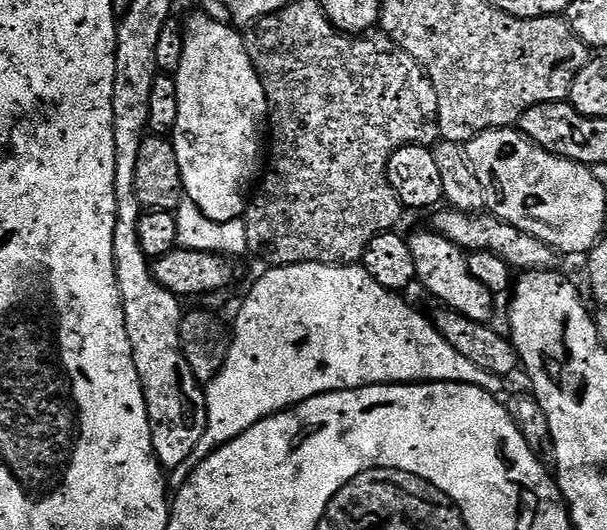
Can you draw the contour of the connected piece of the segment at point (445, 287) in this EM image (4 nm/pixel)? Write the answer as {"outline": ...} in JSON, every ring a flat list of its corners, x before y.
{"outline":[[432,228,417,230,408,235,407,241,411,257,415,260,416,281,433,298,438,298,441,304,447,304,448,309,467,316,467,320,492,323,493,302,495,296,491,288,487,288,475,276,471,276,471,268,467,268,466,251,444,238]]}

